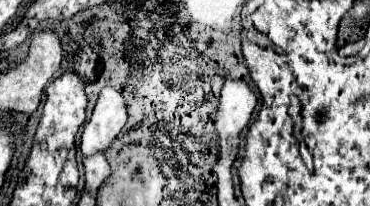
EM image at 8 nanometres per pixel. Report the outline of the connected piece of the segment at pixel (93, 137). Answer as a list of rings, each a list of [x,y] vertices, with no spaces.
[[[106,85],[100,91],[90,121],[84,125],[80,137],[80,151],[86,157],[104,151],[114,141],[114,137],[122,131],[126,119],[128,119],[128,107],[124,97],[112,85]]]

